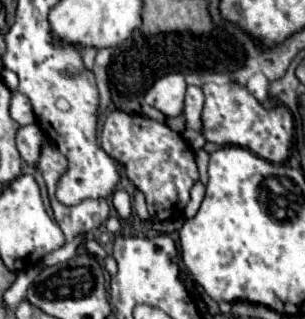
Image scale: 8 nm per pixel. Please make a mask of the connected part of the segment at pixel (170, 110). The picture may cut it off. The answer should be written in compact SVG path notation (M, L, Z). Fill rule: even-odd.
M175 72L167 74L153 84L153 88L145 94L145 102L167 116L179 116L183 112L187 82L185 76Z

